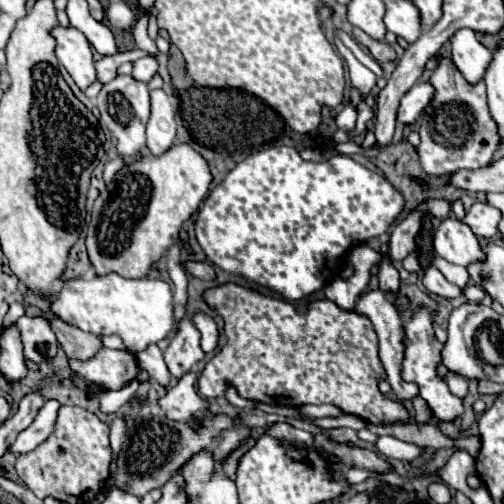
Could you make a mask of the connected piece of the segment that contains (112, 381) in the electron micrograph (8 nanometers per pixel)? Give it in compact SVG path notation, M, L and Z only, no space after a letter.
M104 348L100 350L92 360L78 362L70 360L72 372L78 372L82 378L86 378L92 386L88 388L90 394L94 394L94 388L104 390L118 390L138 374L138 362L132 354Z

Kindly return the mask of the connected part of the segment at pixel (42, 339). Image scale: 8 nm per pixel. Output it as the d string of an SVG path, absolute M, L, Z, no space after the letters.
M22 316L18 318L18 328L22 334L24 356L36 364L52 360L58 352L58 340L52 330L52 320L42 316Z

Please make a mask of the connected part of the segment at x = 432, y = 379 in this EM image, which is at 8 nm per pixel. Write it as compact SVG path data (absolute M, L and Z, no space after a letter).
M420 308L406 324L406 358L402 364L402 378L406 382L416 382L420 388L420 396L428 402L432 408L434 416L440 420L454 420L462 414L462 400L452 396L448 386L436 376L436 364L440 362L440 350L442 344L434 340L434 330L432 330L432 314L426 308Z

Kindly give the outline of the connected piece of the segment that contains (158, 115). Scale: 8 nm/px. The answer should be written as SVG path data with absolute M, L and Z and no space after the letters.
M162 88L150 90L150 100L152 114L146 126L148 148L152 154L162 154L176 142L176 112Z

